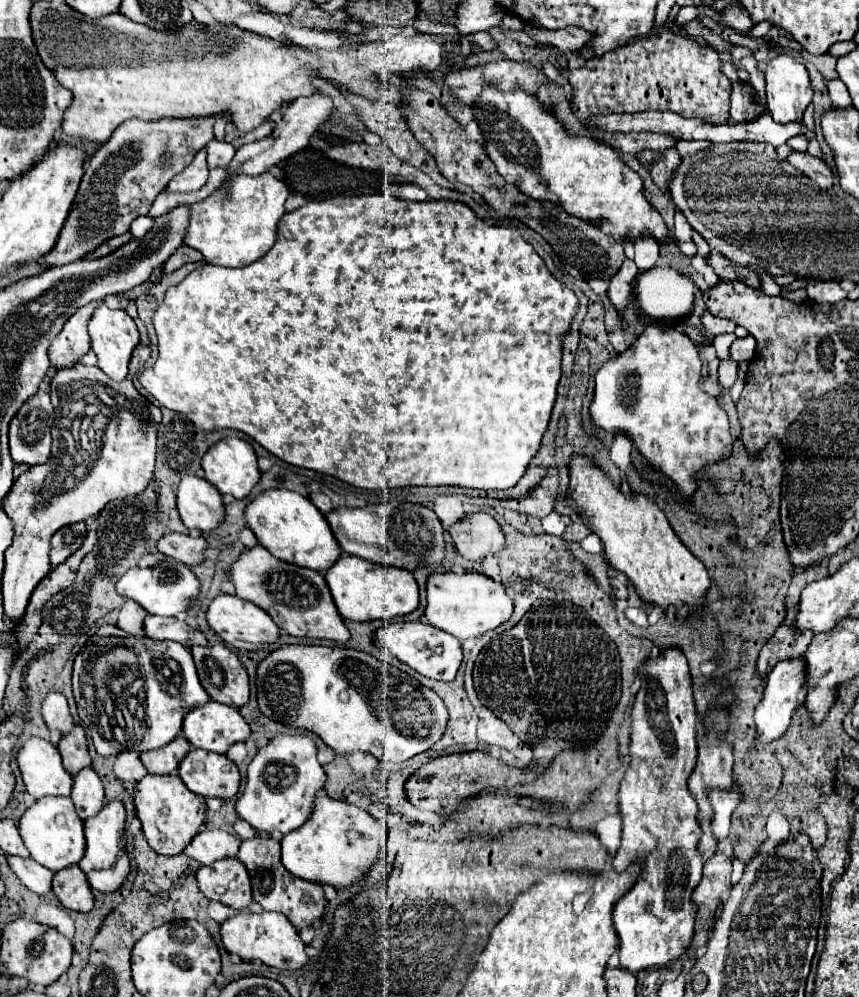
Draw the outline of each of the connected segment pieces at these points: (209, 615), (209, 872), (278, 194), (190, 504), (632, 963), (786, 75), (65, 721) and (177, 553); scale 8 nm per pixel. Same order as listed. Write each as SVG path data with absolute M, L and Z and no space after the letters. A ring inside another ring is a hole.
M220 593L218 597L212 599L208 611L206 611L206 619L208 619L208 625L210 629L228 645L228 647L234 647L234 649L246 649L246 651L258 651L262 649L264 645L268 643L274 643L280 635L280 629L278 625L272 621L272 617L254 607L252 603L248 601L242 601L240 597L236 595L224 595Z
M234 857L218 859L208 867L200 867L196 873L196 881L200 891L208 899L220 901L236 911L252 901L248 871Z
M270 171L256 177L236 175L226 183L226 187L214 189L214 193L210 193L204 201L192 203L188 207L190 223L184 243L198 249L204 255L204 261L212 265L250 265L274 245L278 223L286 213L284 203L288 195L288 187Z
M186 475L178 487L178 513L188 529L208 533L224 519L222 497L206 479Z
M672 647L672 649L664 649L658 657L650 657L646 659L638 669L636 673L642 677L642 687L634 699L634 709L630 713L630 719L632 719L632 725L630 725L630 745L628 745L628 751L630 751L630 765L626 769L626 775L620 783L620 793L618 793L618 803L620 803L620 815L622 815L622 843L620 843L620 849L614 857L614 869L616 871L624 871L632 861L640 861L644 863L634 887L614 905L614 927L618 931L618 937L620 937L620 949L618 949L618 957L620 957L620 967L624 971L630 971L630 973L638 973L638 971L644 971L648 967L658 967L658 965L670 965L672 961L678 961L692 945L692 937L694 937L694 919L696 919L696 903L692 901L692 893L694 893L694 887L698 885L700 881L700 875L702 875L702 855L698 851L698 839L702 835L702 829L700 829L700 823L698 823L698 807L696 807L696 801L694 797L690 795L688 791L688 775L692 773L694 769L694 763L696 763L696 707L694 707L694 697L692 697L692 679L690 679L690 669L688 669L688 661L684 657L684 653L678 649L678 647Z
M776 55L768 61L766 71L768 113L776 123L802 119L804 109L812 101L812 83L808 69L790 55Z
M50 691L46 695L46 699L42 701L42 717L44 717L48 729L56 729L60 733L68 733L74 725L72 715L68 711L66 697L56 691Z
M166 533L158 539L158 551L186 565L196 565L204 561L206 539L200 535L184 535L184 533Z

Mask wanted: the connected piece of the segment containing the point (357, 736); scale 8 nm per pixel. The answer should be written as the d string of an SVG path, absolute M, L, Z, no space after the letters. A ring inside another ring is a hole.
M282 645L260 661L256 669L258 707L272 721L314 731L336 753L368 751L382 761L402 763L422 751L428 751L446 727L446 707L428 687L422 687L408 673L380 663L374 655L356 649L324 645Z

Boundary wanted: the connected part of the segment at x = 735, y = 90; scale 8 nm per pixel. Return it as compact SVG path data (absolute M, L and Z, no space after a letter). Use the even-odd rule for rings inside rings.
M732 83L732 105L730 105L730 121L744 123L758 119L766 107L758 107L756 93L748 83Z

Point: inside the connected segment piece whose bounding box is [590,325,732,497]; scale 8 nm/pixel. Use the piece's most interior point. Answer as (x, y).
(652, 391)

